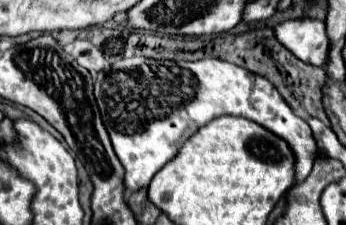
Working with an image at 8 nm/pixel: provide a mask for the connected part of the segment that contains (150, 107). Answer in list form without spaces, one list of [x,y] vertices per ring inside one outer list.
[[[134,56],[102,70],[94,82],[94,96],[114,152],[126,170],[124,186],[128,192],[146,188],[152,176],[178,154],[186,138],[224,114],[254,120],[282,138],[294,154],[294,184],[308,178],[316,158],[318,146],[316,140],[312,140],[308,122],[294,114],[266,78],[230,62],[214,58],[172,62]]]

